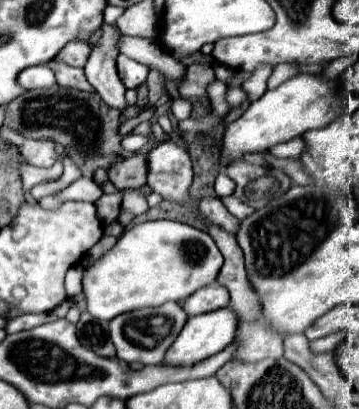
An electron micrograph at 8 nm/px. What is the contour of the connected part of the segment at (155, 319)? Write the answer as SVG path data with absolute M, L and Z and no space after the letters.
M165 302L163 306L133 310L133 312L125 312L125 314L115 316L109 322L109 334L111 334L111 340L117 348L117 358L121 358L125 362L159 364L163 360L163 354L167 352L167 348L179 336L187 318L189 316L185 314L185 310L177 302Z

